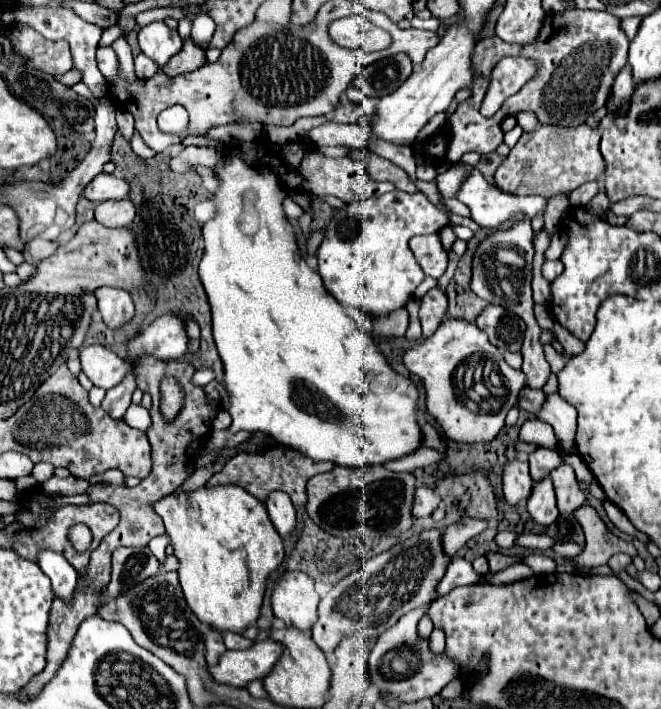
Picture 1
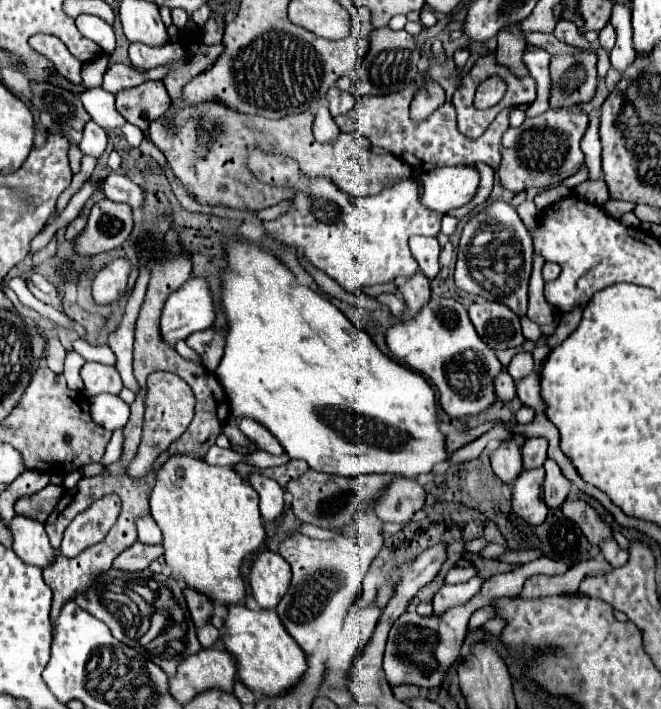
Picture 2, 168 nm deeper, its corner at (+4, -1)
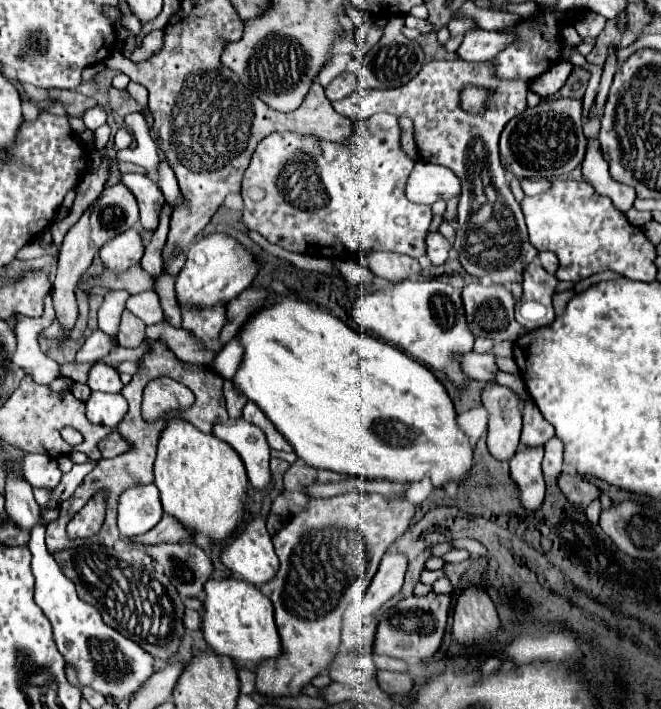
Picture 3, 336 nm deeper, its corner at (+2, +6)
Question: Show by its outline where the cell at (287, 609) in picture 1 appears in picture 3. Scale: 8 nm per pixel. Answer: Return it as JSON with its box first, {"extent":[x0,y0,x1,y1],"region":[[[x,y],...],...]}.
{"extent":[221,518,279,586],"region":[[[253,518],[239,530],[221,554],[223,564],[241,580],[263,586],[273,580],[279,568],[279,556],[265,528],[263,518]]]}

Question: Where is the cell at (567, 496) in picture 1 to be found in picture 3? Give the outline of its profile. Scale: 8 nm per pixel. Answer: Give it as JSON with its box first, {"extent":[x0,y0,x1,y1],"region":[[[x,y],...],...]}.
{"extent":[543,436,563,482],"region":[[[553,436],[545,444],[545,458],[543,458],[543,476],[547,482],[557,482],[563,466],[563,444],[557,436]]]}

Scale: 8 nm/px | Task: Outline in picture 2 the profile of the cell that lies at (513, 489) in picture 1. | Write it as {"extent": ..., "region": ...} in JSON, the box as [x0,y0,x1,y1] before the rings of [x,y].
{"extent":[491,439,523,483],"region":[[[513,439],[501,441],[501,445],[491,453],[491,467],[501,481],[511,483],[523,469],[519,445]]]}

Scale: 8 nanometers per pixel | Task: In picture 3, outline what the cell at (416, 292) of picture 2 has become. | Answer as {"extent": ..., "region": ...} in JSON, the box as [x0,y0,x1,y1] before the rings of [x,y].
{"extent":[363,252,421,284],"region":[[[373,252],[373,256],[363,256],[363,260],[375,276],[385,278],[391,284],[417,278],[421,274],[421,266],[417,260],[393,252]]]}

